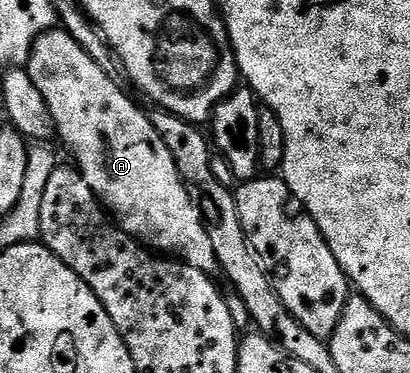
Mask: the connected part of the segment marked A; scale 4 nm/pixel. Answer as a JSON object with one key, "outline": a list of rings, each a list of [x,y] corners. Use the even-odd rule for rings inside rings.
{"outline":[[[57,30],[44,31],[35,41],[33,52],[29,54],[27,70],[39,93],[43,93],[43,101],[47,101],[56,134],[59,139],[61,135],[62,141],[69,146],[74,159],[72,162],[77,170],[81,172],[87,185],[91,185],[102,207],[122,231],[154,252],[176,257],[180,262],[187,263],[210,277],[216,276],[219,264],[215,249],[211,249],[211,237],[207,237],[201,211],[193,202],[193,196],[182,181],[181,174],[177,172],[171,149],[167,149],[164,137],[158,133],[155,125],[151,125],[148,114],[144,110],[141,112],[121,92],[120,85],[85,52],[88,50],[74,41],[68,30]]]}

